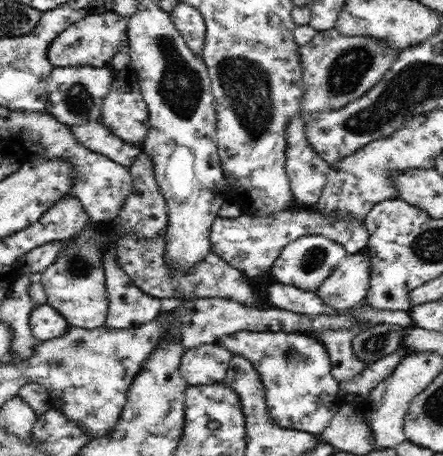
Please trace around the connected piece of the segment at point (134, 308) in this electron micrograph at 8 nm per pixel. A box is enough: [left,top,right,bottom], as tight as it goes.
[103,252,162,329]

